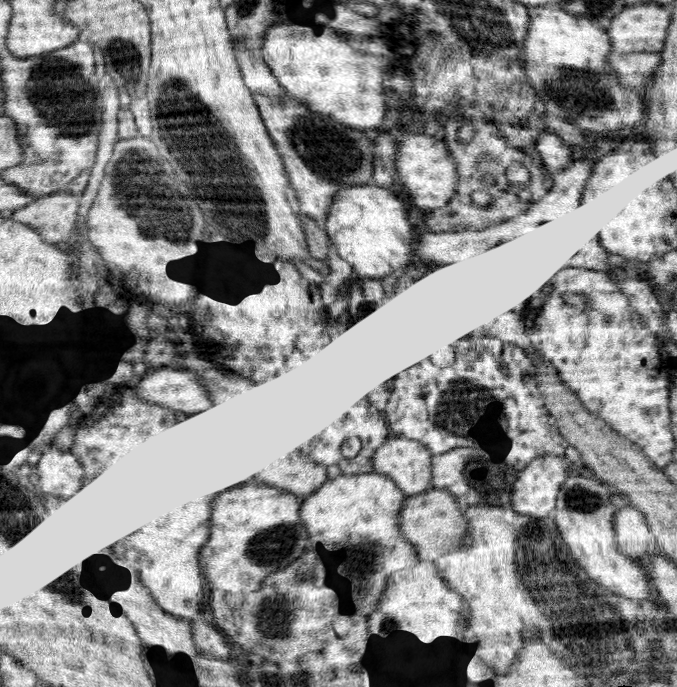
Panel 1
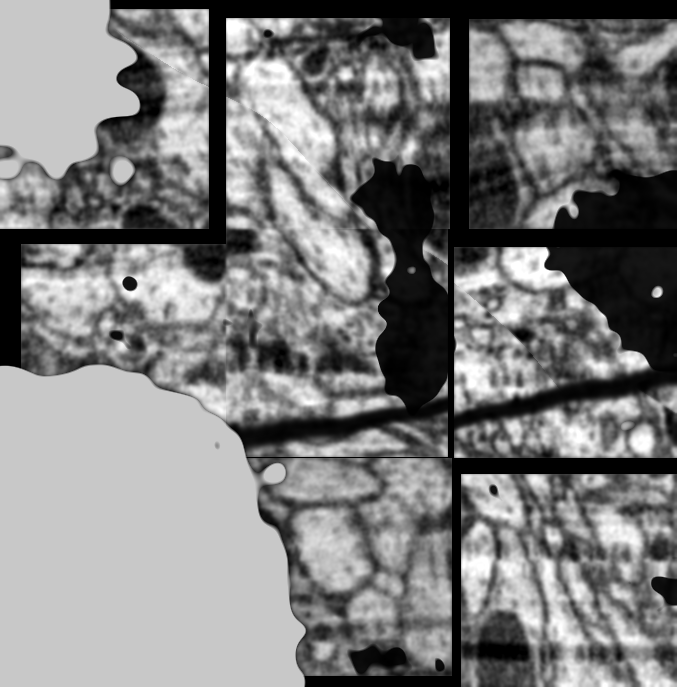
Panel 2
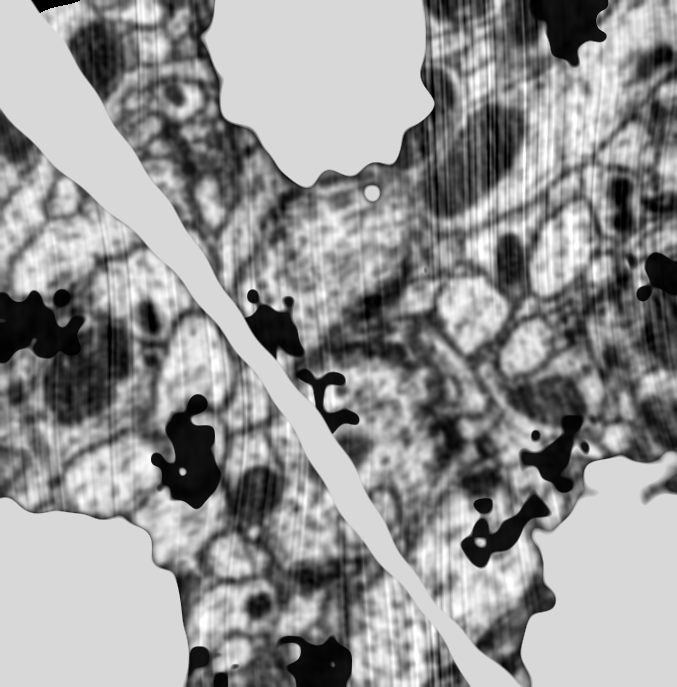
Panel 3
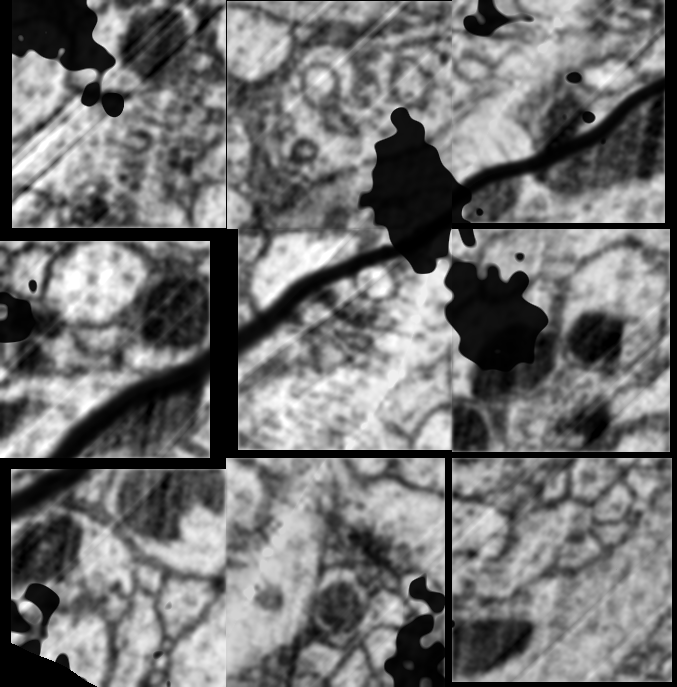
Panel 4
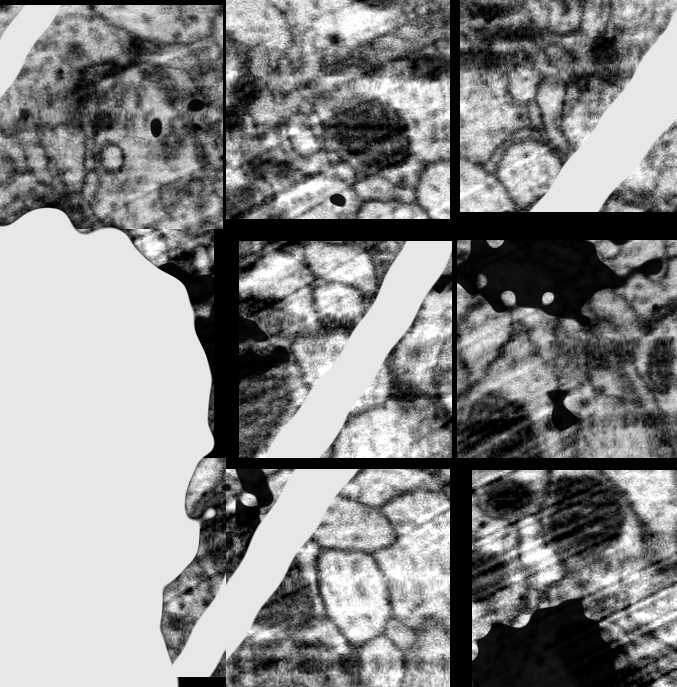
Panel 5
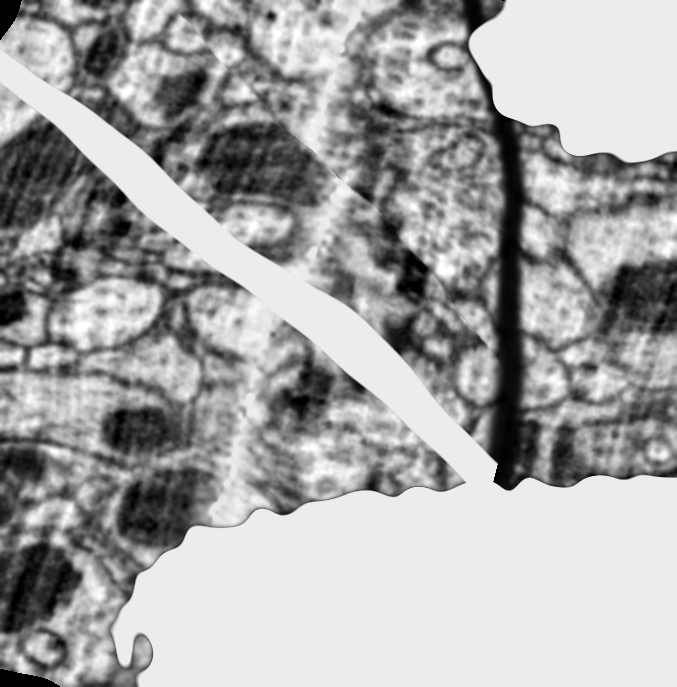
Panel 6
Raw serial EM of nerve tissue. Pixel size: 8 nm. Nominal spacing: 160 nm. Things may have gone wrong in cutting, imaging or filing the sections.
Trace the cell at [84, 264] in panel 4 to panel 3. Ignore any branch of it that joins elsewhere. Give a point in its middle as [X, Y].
[562, 254]

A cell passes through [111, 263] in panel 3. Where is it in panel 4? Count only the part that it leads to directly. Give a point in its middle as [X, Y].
[458, 445]

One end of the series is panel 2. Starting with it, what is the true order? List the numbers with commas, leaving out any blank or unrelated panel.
2, 5, 6, 3, 1, 4

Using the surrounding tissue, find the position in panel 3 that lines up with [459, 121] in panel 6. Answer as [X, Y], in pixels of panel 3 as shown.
[402, 539]

